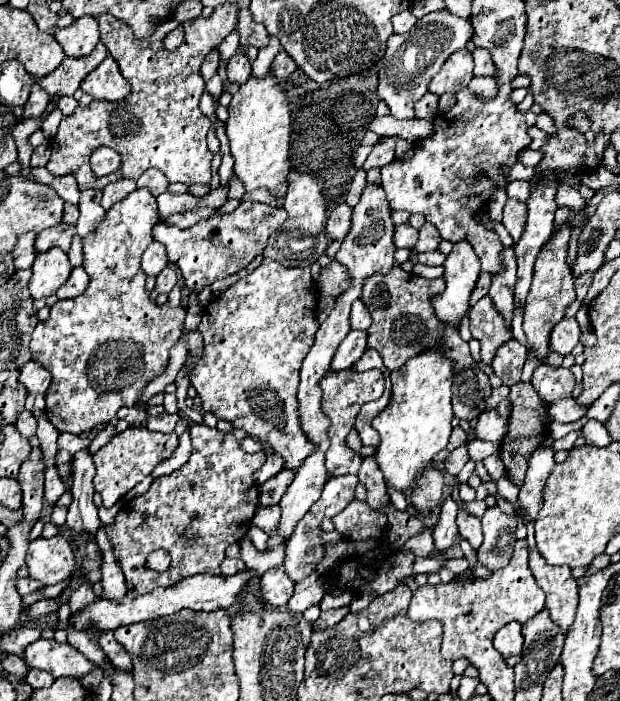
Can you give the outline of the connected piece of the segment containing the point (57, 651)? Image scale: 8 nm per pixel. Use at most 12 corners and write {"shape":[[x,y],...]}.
{"shape":[[36,640],[24,664],[82,678],[96,666],[74,646]]}

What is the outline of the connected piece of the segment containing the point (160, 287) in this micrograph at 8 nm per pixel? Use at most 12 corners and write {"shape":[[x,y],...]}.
{"shape":[[166,266],[156,276],[156,290],[168,294],[176,284],[176,272]]}

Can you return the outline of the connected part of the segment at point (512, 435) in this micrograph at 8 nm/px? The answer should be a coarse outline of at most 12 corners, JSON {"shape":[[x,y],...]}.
{"shape":[[532,384],[510,388],[510,426],[500,456],[520,488],[544,442],[548,404]]}

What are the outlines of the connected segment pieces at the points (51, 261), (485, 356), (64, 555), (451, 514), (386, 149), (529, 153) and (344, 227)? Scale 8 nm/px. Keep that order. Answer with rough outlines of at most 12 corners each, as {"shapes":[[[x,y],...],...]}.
{"shapes":[[[52,248],[32,266],[30,296],[48,298],[68,280],[66,252]],[[490,298],[470,312],[472,336],[482,344],[482,362],[512,338]],[[64,536],[32,540],[30,578],[46,586],[76,570]],[[452,496],[442,502],[434,544],[438,554],[452,550],[458,538],[458,504]],[[382,138],[374,144],[364,170],[382,168],[394,160],[398,138]],[[522,150],[520,162],[524,166],[538,166],[542,162],[542,152]],[[340,204],[332,210],[326,232],[344,240],[350,232],[352,208]]]}

